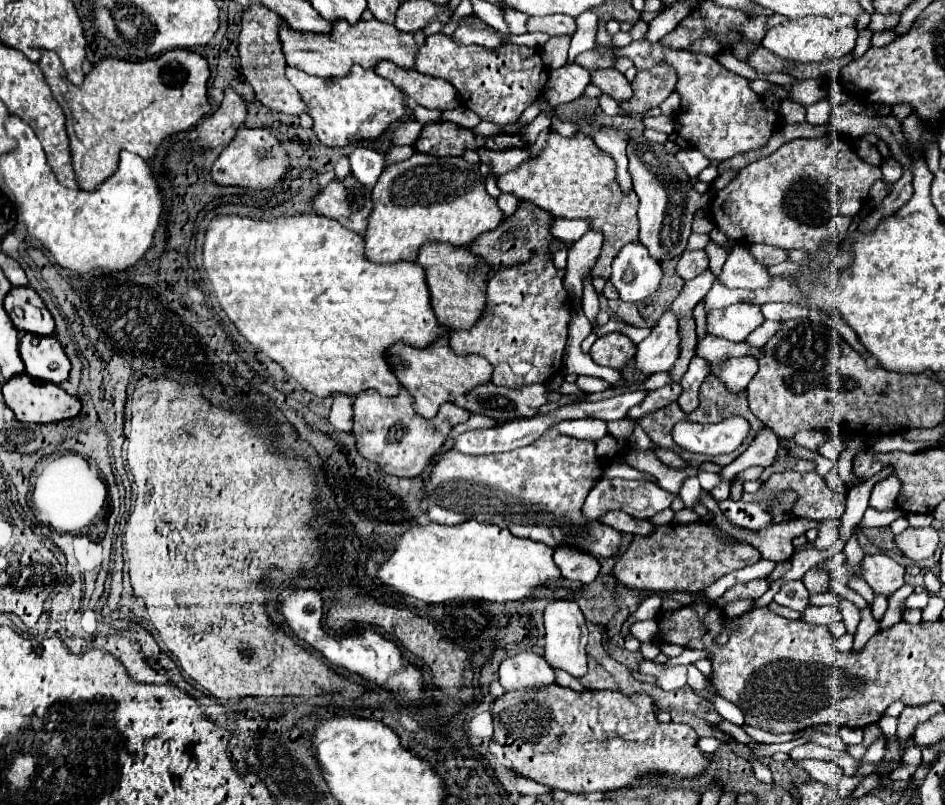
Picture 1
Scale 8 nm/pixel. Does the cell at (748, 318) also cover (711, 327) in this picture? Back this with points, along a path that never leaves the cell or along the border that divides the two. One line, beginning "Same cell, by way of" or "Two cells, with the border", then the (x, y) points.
Same cell, by way of (729, 324)

